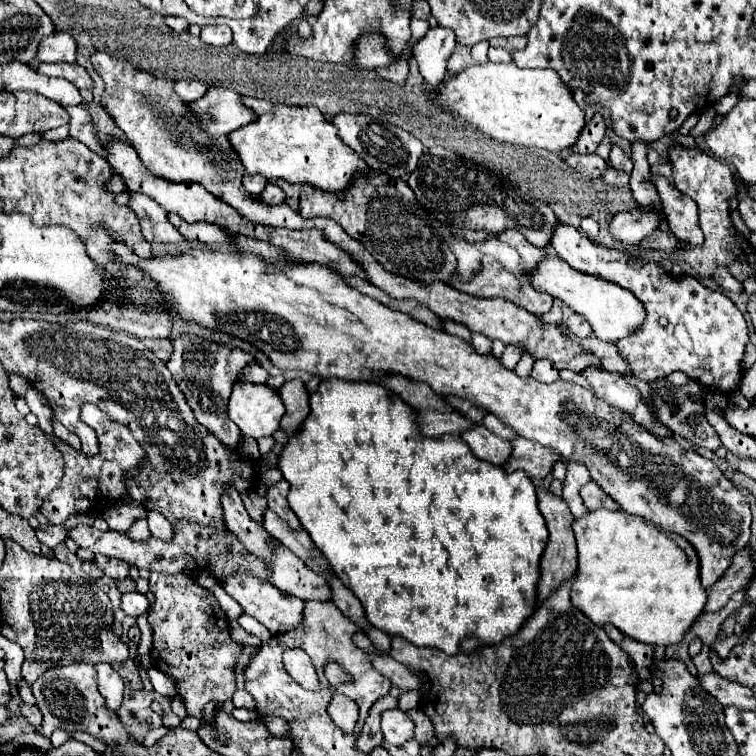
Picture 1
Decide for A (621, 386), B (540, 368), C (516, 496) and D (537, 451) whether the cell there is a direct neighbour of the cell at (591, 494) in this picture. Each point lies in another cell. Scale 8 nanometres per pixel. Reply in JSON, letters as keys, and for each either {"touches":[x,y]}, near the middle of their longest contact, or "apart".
{"A":"apart","B":"apart","C":"apart","D":"apart"}

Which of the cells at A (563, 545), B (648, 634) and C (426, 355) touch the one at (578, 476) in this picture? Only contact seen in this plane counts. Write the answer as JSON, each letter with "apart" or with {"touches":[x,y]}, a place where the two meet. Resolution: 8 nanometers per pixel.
{"A":{"touches":[567,506]},"B":{"touches":[581,516]},"C":{"touches":[581,464]}}

